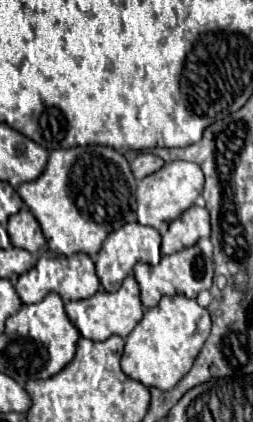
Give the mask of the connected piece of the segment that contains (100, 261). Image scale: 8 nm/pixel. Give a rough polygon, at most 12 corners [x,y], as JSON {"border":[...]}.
{"border":[[136,222],[112,232],[96,258],[106,292],[136,262],[160,262],[160,234]]}

